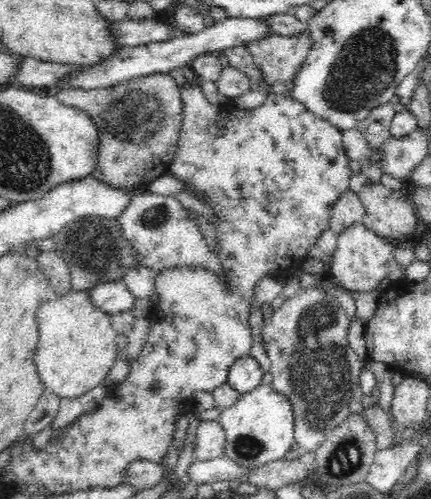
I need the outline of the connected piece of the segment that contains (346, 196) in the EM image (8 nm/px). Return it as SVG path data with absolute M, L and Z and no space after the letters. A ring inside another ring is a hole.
M351 189L342 192L333 205L330 226L337 234L349 228L350 224L359 222L365 216L366 210L360 196Z

